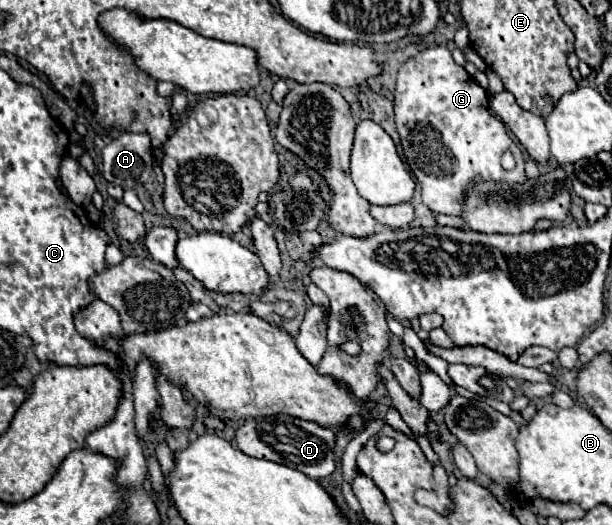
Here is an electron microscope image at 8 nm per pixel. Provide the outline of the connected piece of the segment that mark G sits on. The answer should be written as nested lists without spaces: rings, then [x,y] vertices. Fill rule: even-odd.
[[[445,46],[421,50],[399,70],[395,124],[407,162],[421,184],[421,198],[433,212],[461,216],[465,190],[473,182],[495,180],[523,184],[527,180],[523,154],[507,136],[503,122],[491,116],[487,92],[463,66],[453,62]],[[505,150],[511,150],[517,162],[511,172],[501,166]]]

